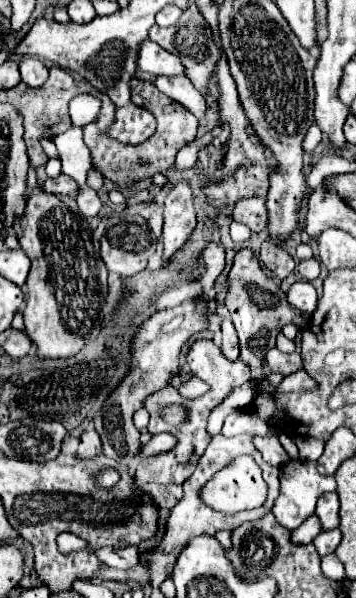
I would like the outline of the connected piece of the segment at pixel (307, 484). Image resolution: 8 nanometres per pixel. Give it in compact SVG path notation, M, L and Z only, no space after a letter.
M289 460L287 464L281 466L279 480L281 480L281 494L275 500L275 506L271 512L275 514L277 522L289 530L299 528L315 512L315 502L321 494L335 492L335 478L321 476L317 472L317 462L309 462L309 460Z

